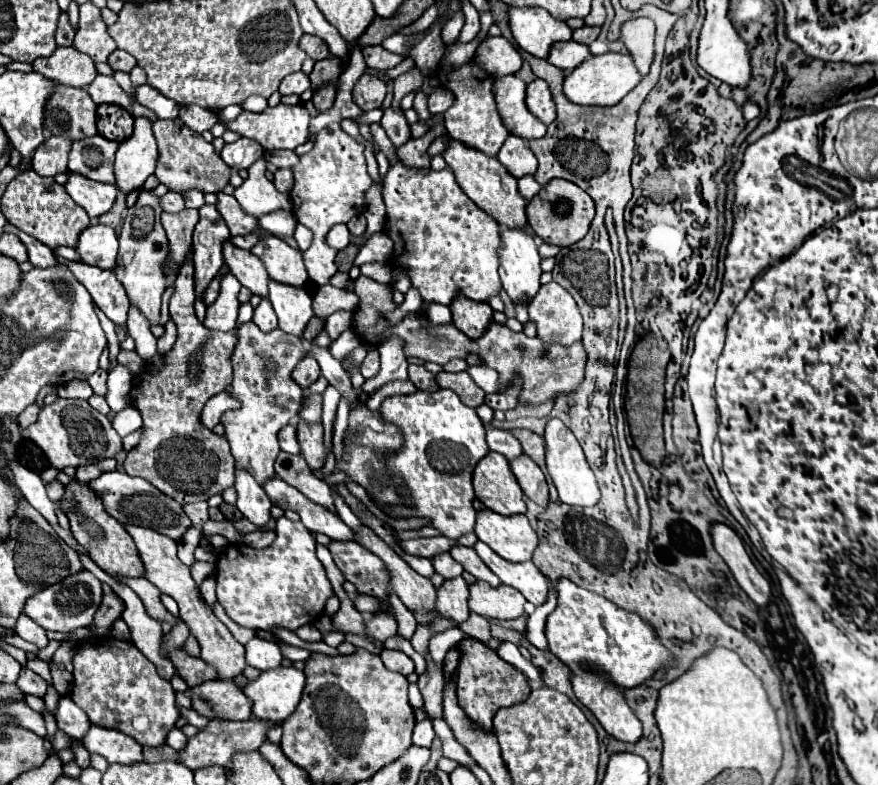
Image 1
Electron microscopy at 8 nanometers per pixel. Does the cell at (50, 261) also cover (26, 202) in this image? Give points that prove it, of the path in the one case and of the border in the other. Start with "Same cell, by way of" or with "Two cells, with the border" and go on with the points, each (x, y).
Two cells, with the border (7, 224), (14, 225), (20, 231), (35, 237), (40, 243), (51, 247), (53, 250)

